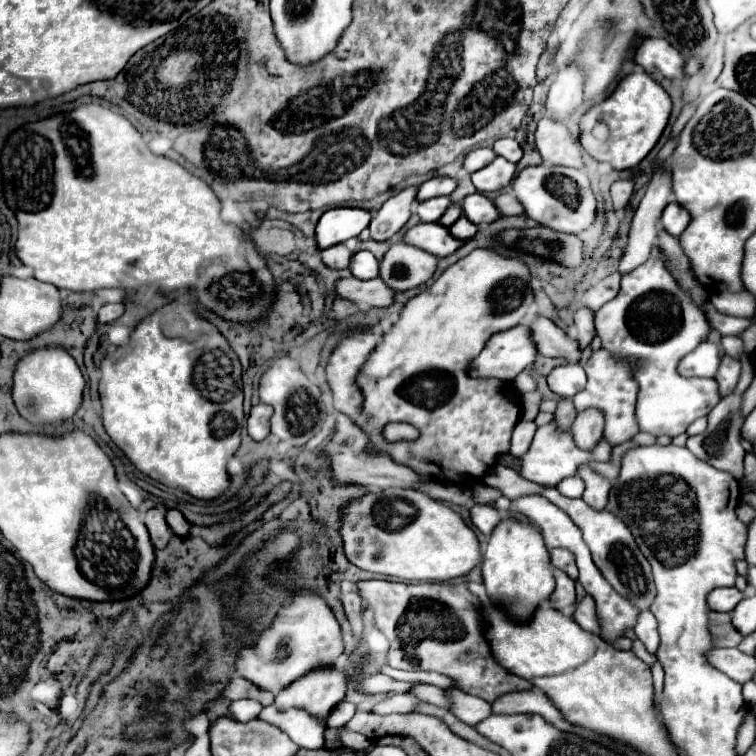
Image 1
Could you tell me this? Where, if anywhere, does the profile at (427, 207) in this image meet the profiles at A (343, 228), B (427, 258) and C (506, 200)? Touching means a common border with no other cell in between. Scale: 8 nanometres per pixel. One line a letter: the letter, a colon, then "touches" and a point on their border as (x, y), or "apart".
A: apart
B: apart
C: apart

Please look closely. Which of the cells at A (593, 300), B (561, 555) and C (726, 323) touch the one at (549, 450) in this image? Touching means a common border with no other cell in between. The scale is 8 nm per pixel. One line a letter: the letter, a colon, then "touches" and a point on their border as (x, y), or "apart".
A: apart
B: apart
C: apart

